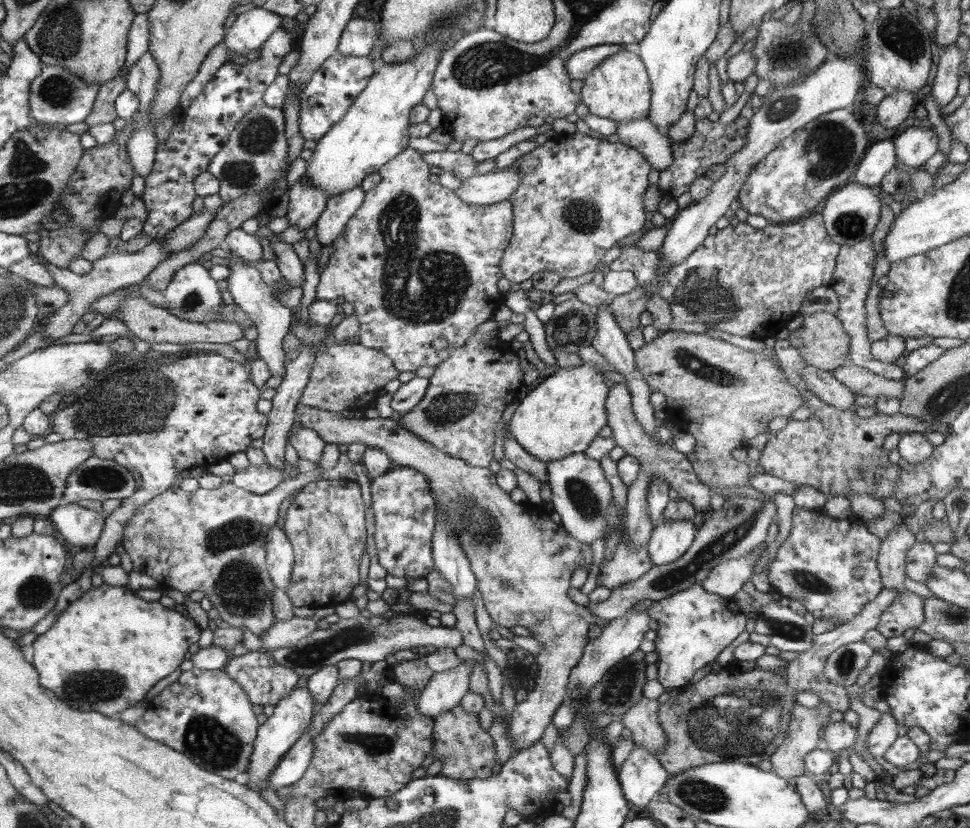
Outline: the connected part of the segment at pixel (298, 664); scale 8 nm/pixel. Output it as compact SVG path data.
M394 612L392 617L388 619L382 619L382 617L372 616L366 617L363 615L358 615L353 618L340 619L334 624L330 624L328 629L316 629L314 632L310 633L310 636L306 638L301 638L296 644L289 647L282 647L274 649L272 656L279 662L282 666L292 667L294 671L297 672L299 676L311 677L314 676L318 670L324 668L326 665L332 666L344 660L345 658L356 658L361 660L361 662L371 662L374 663L378 660L390 660L391 655L398 650L406 650L414 648L415 646L434 646L434 648L458 648L464 642L464 637L462 633L454 627L432 627L414 616L409 616L407 613Z

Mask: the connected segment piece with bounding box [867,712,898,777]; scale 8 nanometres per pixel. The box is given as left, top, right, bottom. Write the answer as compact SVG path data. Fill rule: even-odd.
M891 712L881 713L879 723L868 733L868 750L874 756L874 760L882 766L882 770L886 770L893 777L897 770L884 758L884 753L892 743L898 738L896 727L897 720L892 716Z

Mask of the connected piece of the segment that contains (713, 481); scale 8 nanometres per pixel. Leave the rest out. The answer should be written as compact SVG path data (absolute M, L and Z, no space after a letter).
M668 330L664 334L658 334L654 338L652 343L645 343L644 346L637 348L635 350L637 360L637 369L643 374L644 378L650 386L650 392L660 392L666 396L667 403L667 413L669 414L669 420L677 424L677 427L683 431L688 432L696 440L696 449L692 454L688 454L688 461L691 463L692 470L696 474L697 478L703 484L708 487L748 487L748 479L750 479L750 472L747 466L747 462L740 463L732 457L733 449L748 449L750 447L750 440L756 438L759 434L766 433L769 431L769 423L776 417L792 417L792 413L796 409L804 405L804 400L802 400L801 388L794 385L791 378L785 373L784 370L774 362L772 357L764 355L761 353L756 353L756 351L750 351L748 349L743 349L742 347L736 346L734 344L728 343L720 338L720 336L708 336L707 333L691 333L681 330Z

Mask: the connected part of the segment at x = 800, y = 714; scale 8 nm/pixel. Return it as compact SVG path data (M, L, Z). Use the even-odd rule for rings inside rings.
M793 701L792 720L789 721L788 736L769 758L772 772L781 775L794 786L795 778L804 775L804 757L818 748L820 728L828 721L831 708L820 703L811 709L800 701Z

